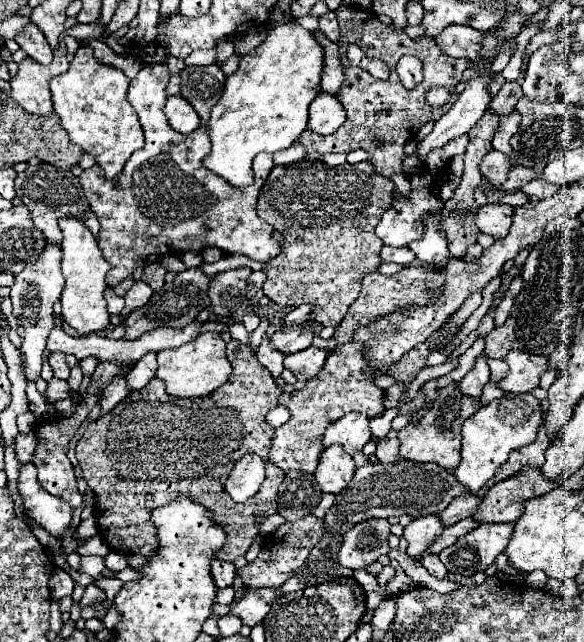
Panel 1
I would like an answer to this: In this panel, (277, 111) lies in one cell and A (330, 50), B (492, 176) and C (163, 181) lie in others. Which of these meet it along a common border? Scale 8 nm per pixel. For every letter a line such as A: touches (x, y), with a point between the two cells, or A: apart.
A: touches (323, 58)
B: apart
C: touches (222, 176)

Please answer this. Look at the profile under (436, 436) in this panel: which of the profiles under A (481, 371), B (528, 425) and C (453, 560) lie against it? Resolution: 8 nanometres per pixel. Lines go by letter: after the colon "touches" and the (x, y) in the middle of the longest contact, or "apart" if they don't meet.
A: touches (466, 394)
B: touches (460, 438)
C: apart

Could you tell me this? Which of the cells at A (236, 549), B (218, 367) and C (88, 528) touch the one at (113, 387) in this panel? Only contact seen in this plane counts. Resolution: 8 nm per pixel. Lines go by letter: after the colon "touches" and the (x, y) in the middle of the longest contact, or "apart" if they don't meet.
A: touches (115, 405)
B: apart
C: apart

